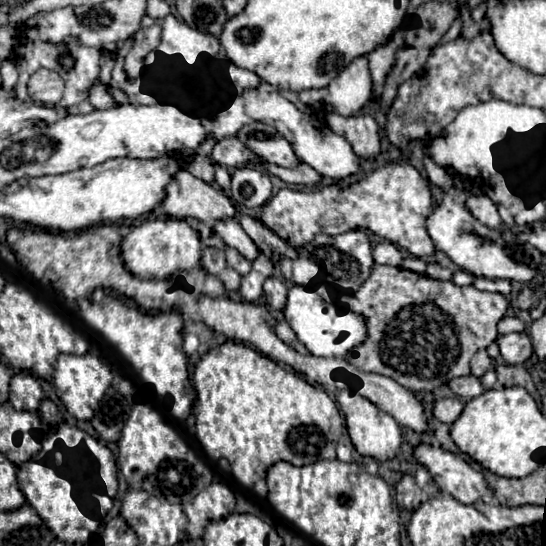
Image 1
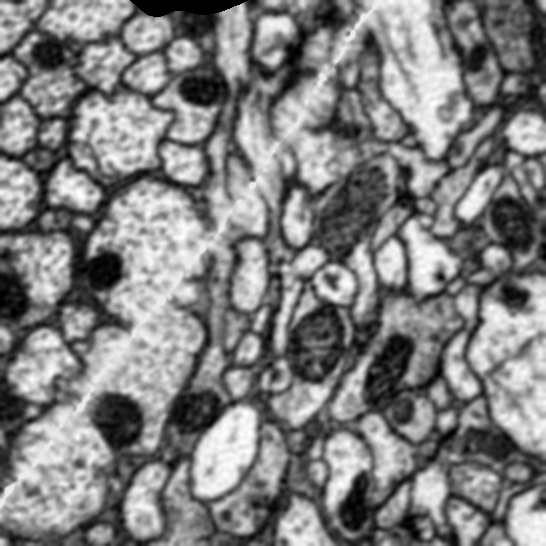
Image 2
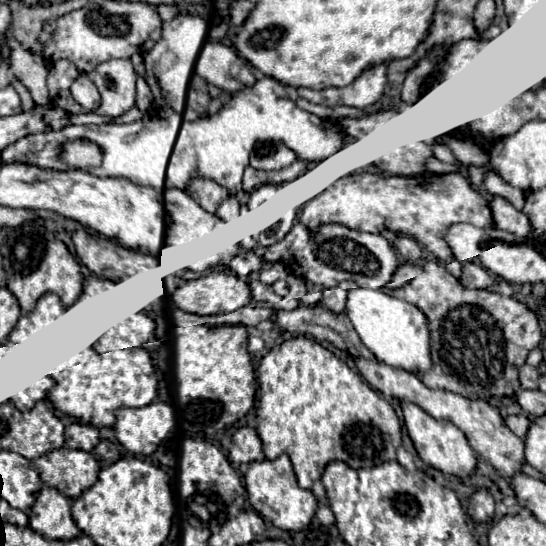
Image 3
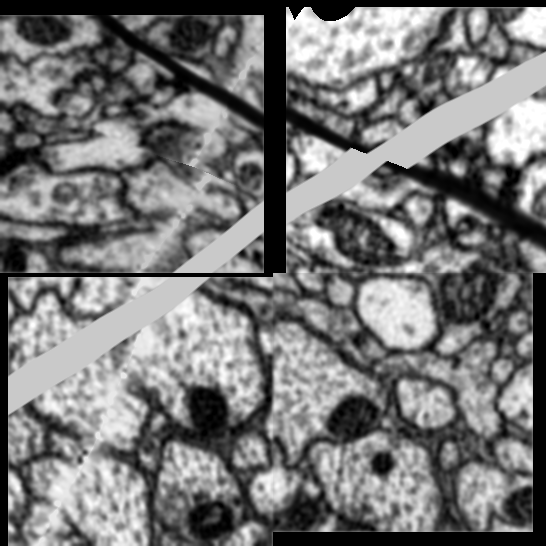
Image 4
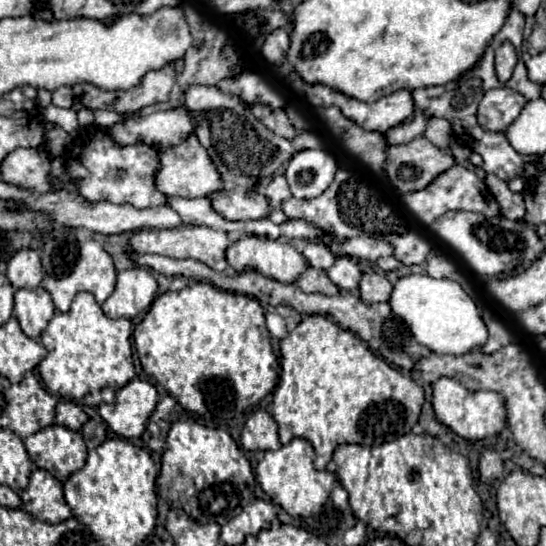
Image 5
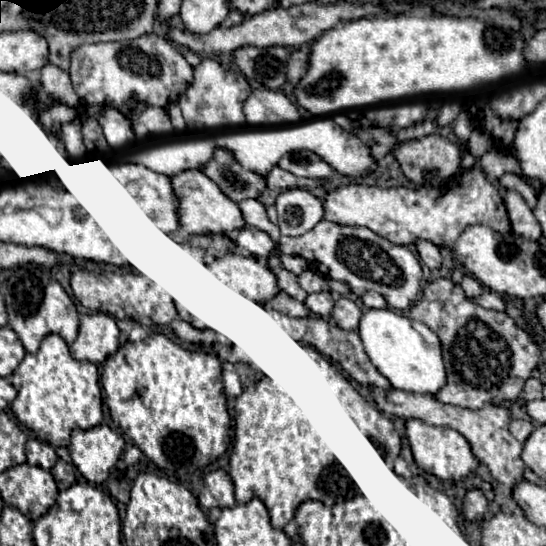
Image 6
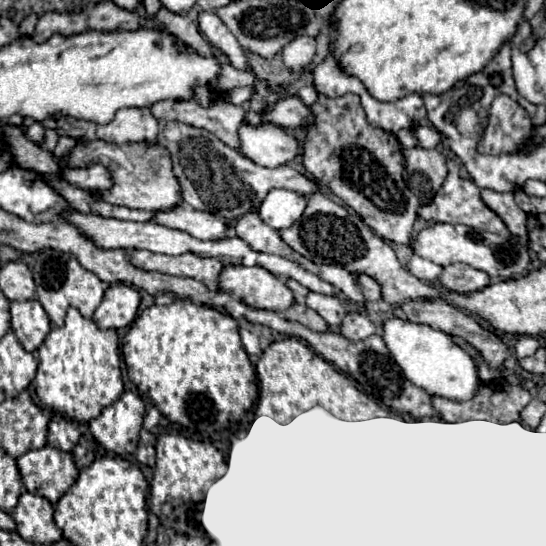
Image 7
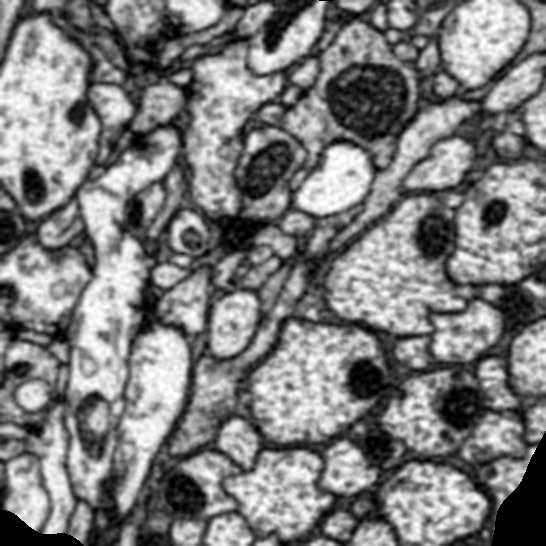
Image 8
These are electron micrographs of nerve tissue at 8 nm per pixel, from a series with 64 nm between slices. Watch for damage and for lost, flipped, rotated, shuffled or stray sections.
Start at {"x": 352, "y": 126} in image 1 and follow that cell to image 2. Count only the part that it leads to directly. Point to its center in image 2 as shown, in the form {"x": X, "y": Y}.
{"x": 412, "y": 414}

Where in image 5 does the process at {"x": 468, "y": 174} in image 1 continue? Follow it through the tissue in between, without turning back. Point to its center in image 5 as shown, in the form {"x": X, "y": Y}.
{"x": 540, "y": 128}

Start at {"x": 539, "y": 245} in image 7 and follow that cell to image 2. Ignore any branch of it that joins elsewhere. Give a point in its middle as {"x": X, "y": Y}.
{"x": 397, "y": 545}

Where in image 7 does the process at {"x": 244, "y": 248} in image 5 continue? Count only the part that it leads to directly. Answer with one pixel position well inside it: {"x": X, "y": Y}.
{"x": 255, "y": 286}

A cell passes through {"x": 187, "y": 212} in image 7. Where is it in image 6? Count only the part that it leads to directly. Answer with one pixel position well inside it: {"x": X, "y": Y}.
{"x": 250, "y": 240}

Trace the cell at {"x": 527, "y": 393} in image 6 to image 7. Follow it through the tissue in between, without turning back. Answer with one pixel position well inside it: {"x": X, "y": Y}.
{"x": 536, "y": 365}

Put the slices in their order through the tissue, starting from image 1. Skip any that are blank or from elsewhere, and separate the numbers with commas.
1, 8, 3, 6, 4, 5, 2, 7

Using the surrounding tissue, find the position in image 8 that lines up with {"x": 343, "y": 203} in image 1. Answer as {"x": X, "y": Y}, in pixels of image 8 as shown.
{"x": 212, "y": 138}

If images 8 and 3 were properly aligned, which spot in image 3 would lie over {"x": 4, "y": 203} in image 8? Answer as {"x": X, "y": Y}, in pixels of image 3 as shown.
{"x": 234, "y": 10}

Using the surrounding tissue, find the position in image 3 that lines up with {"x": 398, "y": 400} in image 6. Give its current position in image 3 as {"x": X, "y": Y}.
{"x": 395, "y": 383}

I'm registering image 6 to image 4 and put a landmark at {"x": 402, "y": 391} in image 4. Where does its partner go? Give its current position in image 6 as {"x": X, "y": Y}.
{"x": 417, "y": 436}

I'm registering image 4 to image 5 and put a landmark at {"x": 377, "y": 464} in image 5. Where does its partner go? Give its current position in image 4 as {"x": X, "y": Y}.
{"x": 350, "y": 458}

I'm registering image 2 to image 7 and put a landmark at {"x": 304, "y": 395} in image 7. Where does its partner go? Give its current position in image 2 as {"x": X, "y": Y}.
{"x": 156, "y": 354}

